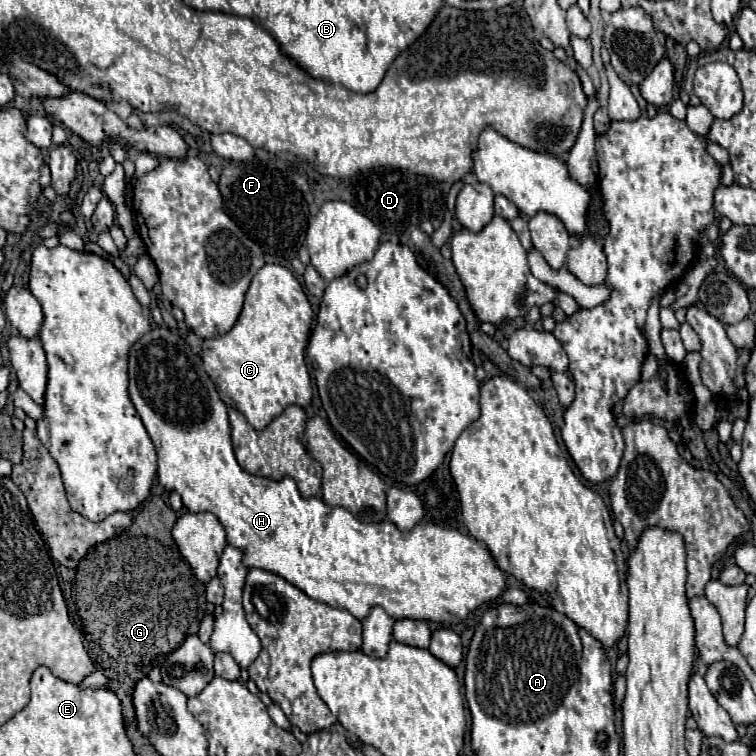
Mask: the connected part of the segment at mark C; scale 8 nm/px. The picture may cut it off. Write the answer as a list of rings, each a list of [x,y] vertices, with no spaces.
[[[265,264],[251,280],[243,312],[235,326],[213,340],[203,340],[203,364],[227,408],[239,410],[247,422],[263,430],[287,406],[309,406],[313,398],[305,348],[313,324],[313,308],[297,278],[279,264]]]

